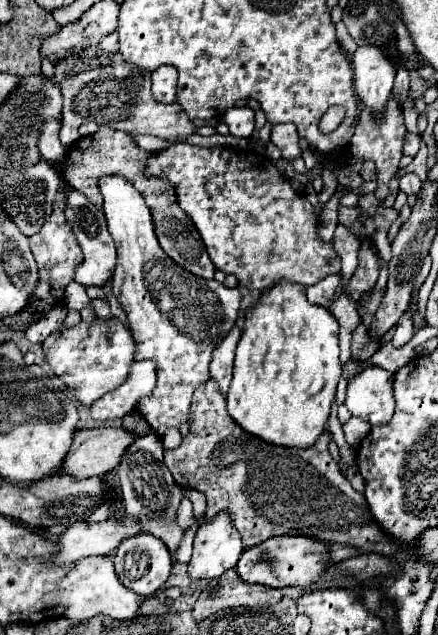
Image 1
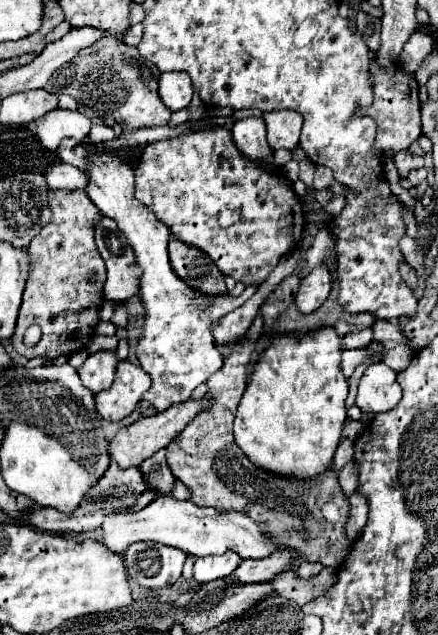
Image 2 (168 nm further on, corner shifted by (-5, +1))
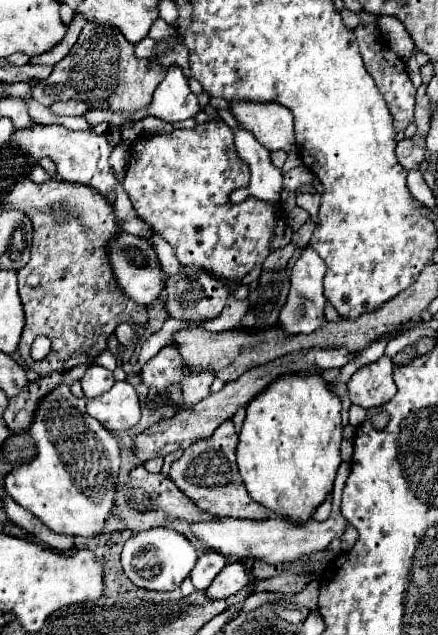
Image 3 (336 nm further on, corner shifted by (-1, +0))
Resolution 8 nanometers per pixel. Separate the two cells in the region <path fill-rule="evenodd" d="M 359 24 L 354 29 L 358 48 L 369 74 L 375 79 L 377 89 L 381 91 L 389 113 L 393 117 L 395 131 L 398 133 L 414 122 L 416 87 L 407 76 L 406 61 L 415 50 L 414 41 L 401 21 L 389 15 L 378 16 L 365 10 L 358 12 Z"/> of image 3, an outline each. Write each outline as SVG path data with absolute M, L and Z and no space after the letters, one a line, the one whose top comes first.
M365 10L358 12L359 24L354 29L355 39L358 42L358 48L369 74L375 79L377 89L381 91L383 99L387 104L389 113L393 117L395 131L398 133L414 122L414 108L416 87L413 86L409 76L407 76L406 61L400 59L394 50L385 45L383 35L379 27L379 17L377 14L371 14Z
M382 15L378 23L385 45L394 50L400 59L409 60L416 46L401 21L393 16Z

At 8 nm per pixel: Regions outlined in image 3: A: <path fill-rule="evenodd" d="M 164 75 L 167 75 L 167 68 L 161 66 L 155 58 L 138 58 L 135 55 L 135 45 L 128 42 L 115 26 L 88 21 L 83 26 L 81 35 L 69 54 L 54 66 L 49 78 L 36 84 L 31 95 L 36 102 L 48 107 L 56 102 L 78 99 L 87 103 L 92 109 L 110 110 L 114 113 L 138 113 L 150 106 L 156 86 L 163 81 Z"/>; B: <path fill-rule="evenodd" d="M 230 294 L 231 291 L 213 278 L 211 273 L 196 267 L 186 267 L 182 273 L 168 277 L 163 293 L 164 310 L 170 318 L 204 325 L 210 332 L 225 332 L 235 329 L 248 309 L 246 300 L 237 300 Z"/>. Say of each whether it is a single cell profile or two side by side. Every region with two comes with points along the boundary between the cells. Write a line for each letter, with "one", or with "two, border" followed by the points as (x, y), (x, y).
A: one
B: two, border (230, 295), (220, 314), (203, 324)

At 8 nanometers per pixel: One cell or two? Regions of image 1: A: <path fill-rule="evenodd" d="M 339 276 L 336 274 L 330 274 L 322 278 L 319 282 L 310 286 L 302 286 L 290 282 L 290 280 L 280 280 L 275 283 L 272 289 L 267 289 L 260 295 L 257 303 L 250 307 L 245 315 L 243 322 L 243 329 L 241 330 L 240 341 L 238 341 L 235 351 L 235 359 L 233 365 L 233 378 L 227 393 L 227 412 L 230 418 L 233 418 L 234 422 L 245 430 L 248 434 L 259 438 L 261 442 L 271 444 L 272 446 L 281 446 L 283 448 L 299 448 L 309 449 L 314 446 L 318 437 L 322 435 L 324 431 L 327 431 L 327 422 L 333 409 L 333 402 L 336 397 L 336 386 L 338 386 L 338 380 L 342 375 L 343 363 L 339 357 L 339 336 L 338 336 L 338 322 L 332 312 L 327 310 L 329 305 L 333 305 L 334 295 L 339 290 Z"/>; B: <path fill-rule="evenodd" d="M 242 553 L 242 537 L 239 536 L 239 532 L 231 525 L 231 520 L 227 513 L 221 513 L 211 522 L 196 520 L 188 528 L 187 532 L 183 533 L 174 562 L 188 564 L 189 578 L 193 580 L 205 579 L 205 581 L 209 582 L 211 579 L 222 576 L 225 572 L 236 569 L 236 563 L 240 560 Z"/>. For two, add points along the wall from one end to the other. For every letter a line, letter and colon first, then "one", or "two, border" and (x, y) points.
A: two, border (305, 287), (305, 297), (311, 303), (326, 307)
B: two, border (200, 522), (192, 540), (193, 549), (189, 563)

